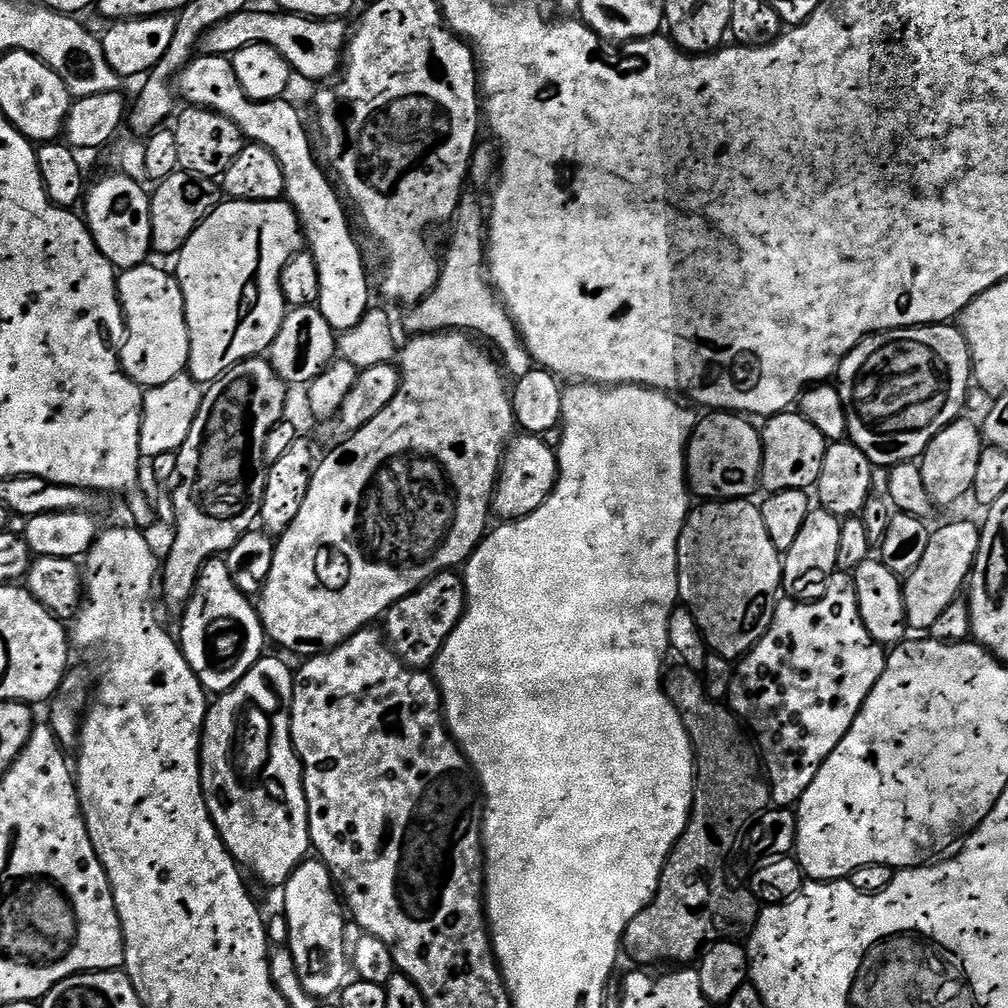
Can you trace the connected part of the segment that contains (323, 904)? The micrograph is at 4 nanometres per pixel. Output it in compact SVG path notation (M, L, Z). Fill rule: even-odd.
M309 858L298 865L294 874L290 874L290 878L282 885L282 892L282 914L288 919L286 947L294 958L294 966L298 970L298 978L302 978L302 986L313 998L335 997L350 976L350 956L344 951L346 908L336 881L332 879L323 860Z

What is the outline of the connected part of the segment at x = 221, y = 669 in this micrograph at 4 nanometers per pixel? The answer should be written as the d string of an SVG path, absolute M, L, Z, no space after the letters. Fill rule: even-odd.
M212 557L201 568L195 590L183 612L178 643L205 691L219 694L232 688L263 656L268 639L260 613L253 601L235 586L223 557Z

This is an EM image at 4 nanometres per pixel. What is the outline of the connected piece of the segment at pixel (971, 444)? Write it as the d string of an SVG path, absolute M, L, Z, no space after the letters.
M967 418L955 420L933 438L919 461L922 486L933 505L940 507L941 504L942 507L948 508L971 493L974 478L978 474L978 458L985 447L986 441L981 429L977 425L975 428Z

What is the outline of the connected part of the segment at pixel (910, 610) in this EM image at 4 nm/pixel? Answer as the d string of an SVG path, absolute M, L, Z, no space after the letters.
M968 520L964 522L952 522L931 531L930 542L927 543L926 551L918 566L914 568L904 580L904 601L906 602L906 616L909 629L913 631L931 631L935 619L939 617L950 606L954 600L959 599L961 592L965 589L966 583L971 577L973 563L977 558L978 546L980 545L979 525Z

